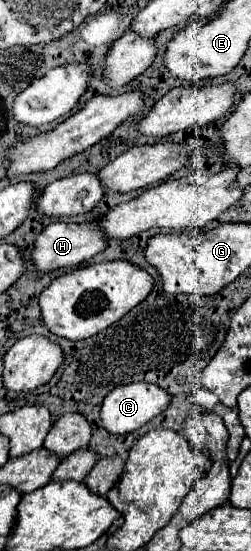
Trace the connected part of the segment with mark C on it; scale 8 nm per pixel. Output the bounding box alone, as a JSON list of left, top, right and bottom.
[101,382,171,434]

